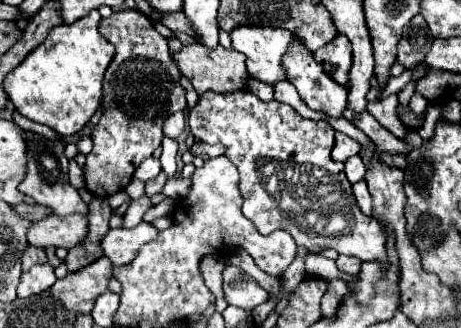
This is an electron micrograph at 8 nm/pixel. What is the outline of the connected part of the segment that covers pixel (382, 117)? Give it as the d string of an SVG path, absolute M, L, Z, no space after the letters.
M391 94L389 98L383 100L377 100L369 102L367 111L373 114L375 120L387 128L391 134L395 134L397 138L405 138L407 136L407 130L399 120L397 120L397 114L395 114L395 108L397 108L397 94Z

